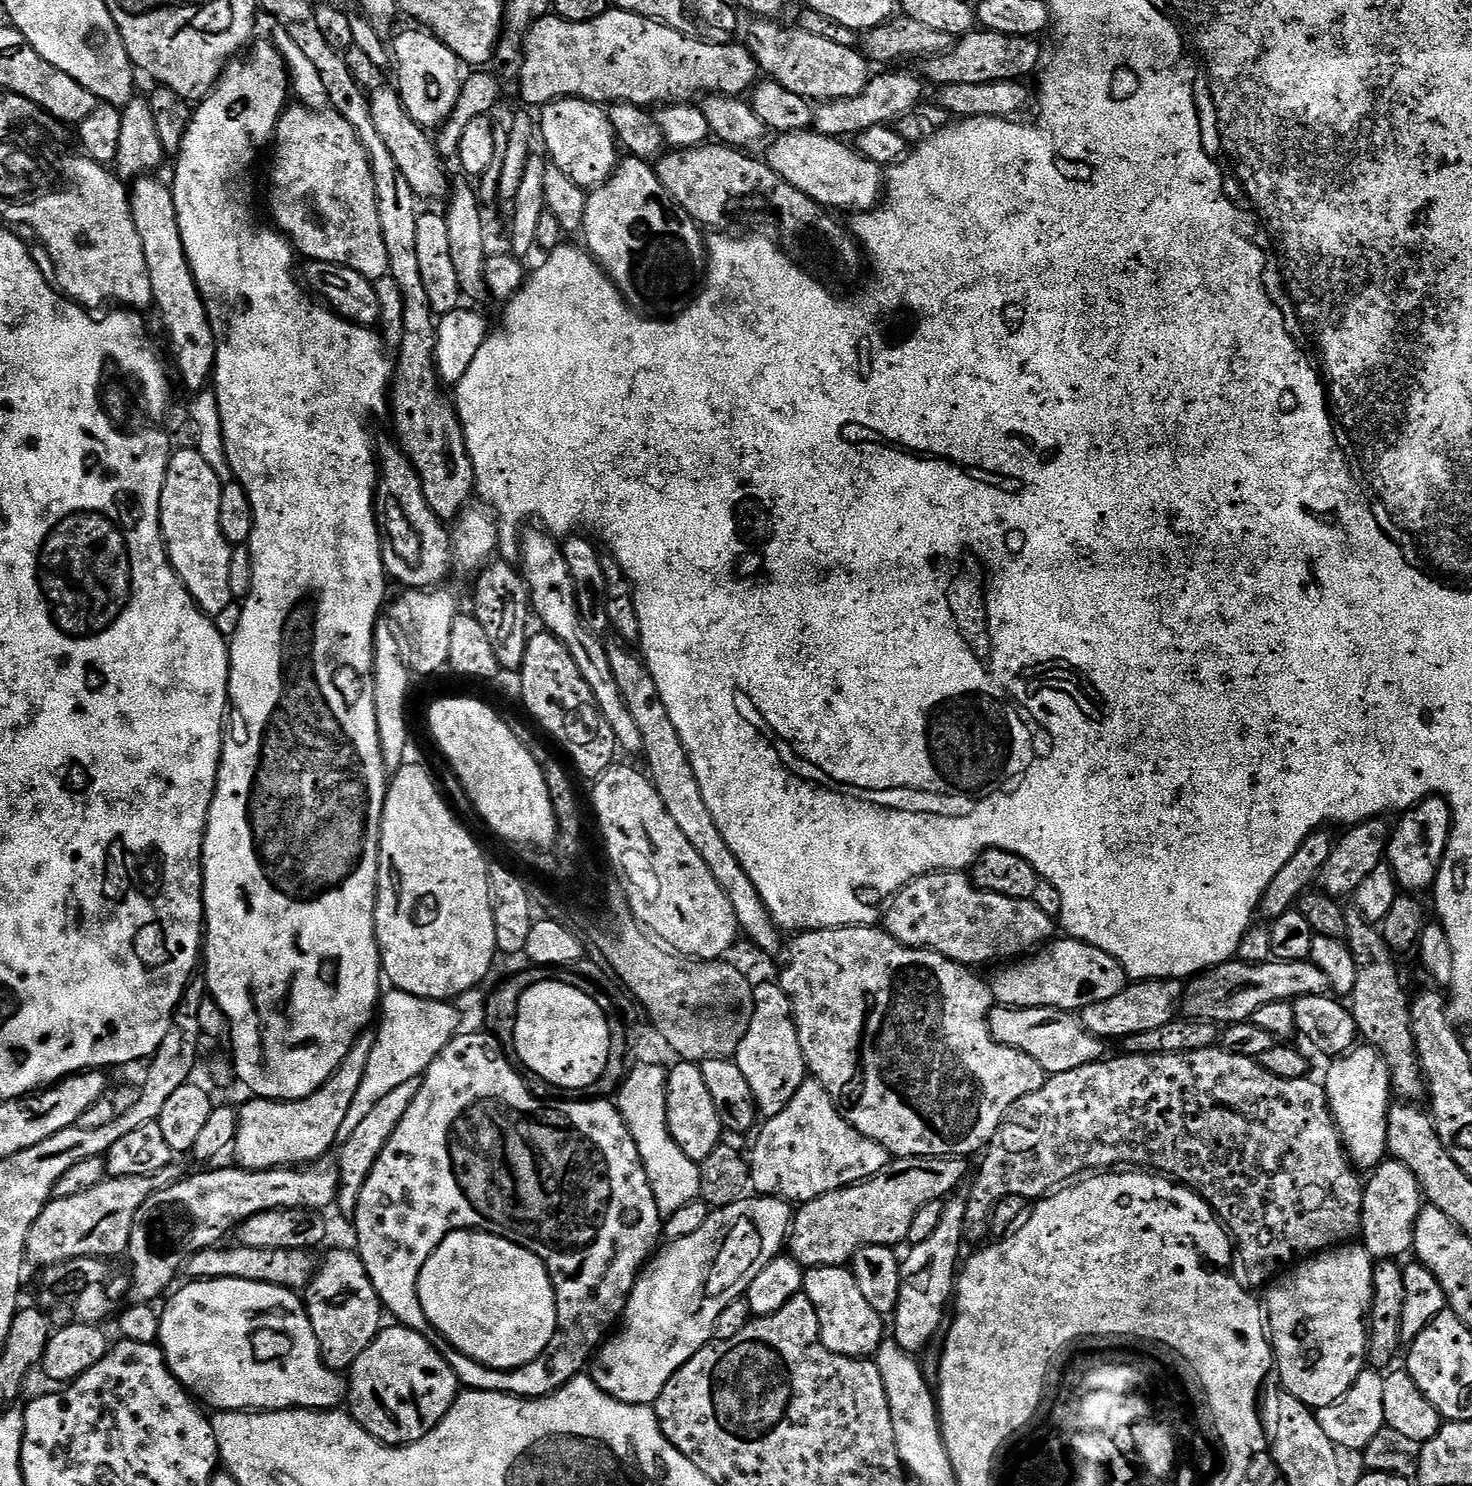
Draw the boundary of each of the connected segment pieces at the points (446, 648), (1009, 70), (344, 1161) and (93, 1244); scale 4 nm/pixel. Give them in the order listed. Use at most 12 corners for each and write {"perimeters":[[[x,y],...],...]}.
{"perimeters":[[[416,590],[392,604],[391,627],[413,673],[450,658],[456,600]],[[975,30],[923,61],[936,83],[1023,81],[1039,39]],[[410,1078],[341,1143],[337,1209],[355,1215],[366,1178],[421,1090]],[[114,1176],[53,1198],[26,1238],[29,1265],[123,1257],[134,1214],[181,1179]]]}

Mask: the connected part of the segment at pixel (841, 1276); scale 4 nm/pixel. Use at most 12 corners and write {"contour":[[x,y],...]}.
{"contour":[[851,1267],[807,1269],[820,1341],[875,1357],[886,1320]]}

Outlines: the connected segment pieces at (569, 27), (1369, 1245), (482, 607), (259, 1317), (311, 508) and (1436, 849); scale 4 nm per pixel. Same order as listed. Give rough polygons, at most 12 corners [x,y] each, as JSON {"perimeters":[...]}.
{"perimeters":[[[619,10],[546,15],[518,87],[535,106],[740,98],[743,43]],[[1401,1160],[1367,1177],[1360,1231],[1377,1261],[1413,1251],[1422,1191]],[[521,569],[475,577],[476,621],[505,673],[519,673],[530,635]],[[192,1280],[158,1347],[218,1412],[336,1410],[348,1381],[276,1284]],[[170,179],[252,507],[204,832],[239,1083],[305,1100],[382,999],[372,415],[394,360],[232,189]],[[1433,794],[1390,832],[1387,863],[1405,893],[1429,891],[1452,833]]]}

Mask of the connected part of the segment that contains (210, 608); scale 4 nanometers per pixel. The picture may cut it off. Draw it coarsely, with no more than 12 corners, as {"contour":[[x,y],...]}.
{"contour":[[195,447],[168,460],[160,531],[206,615],[234,603],[222,486]]}

